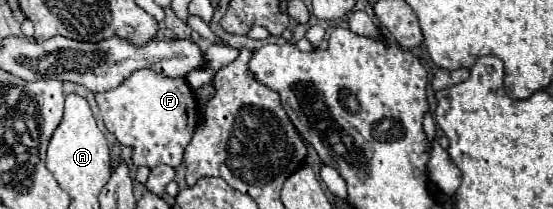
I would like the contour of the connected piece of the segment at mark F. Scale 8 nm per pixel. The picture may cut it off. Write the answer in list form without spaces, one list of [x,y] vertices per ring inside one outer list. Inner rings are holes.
[[[151,69],[135,71],[123,85],[107,93],[95,95],[105,127],[123,145],[133,147],[133,163],[137,167],[147,165],[149,169],[165,163],[179,167],[183,151],[191,141],[191,133],[197,125],[197,109],[191,87],[185,79],[169,79],[157,75]]]

